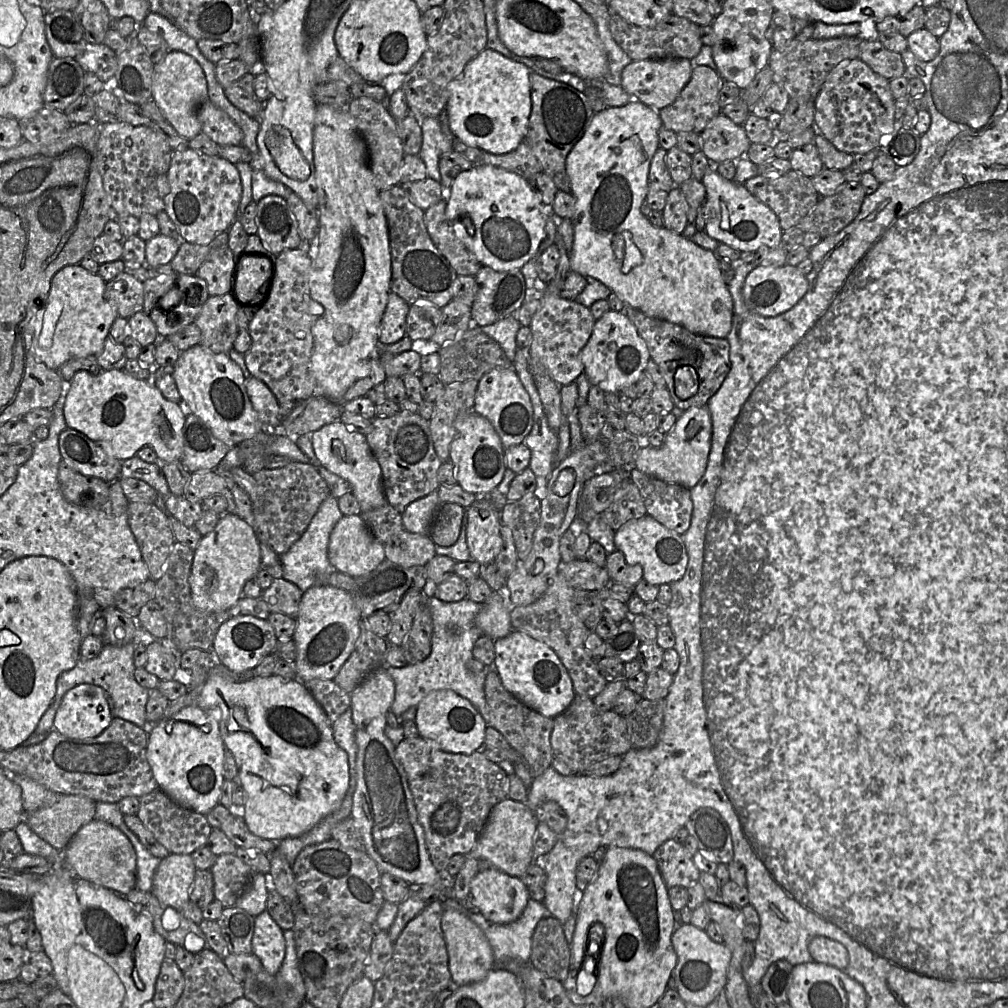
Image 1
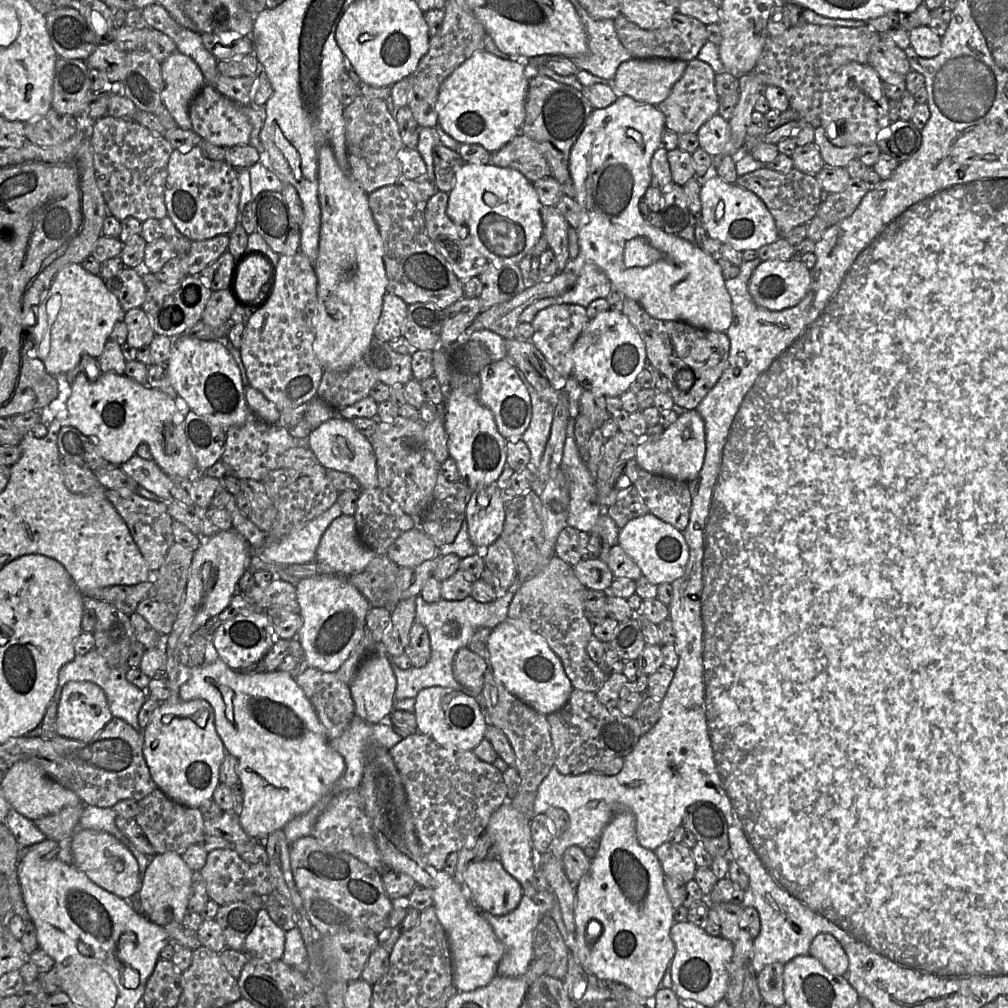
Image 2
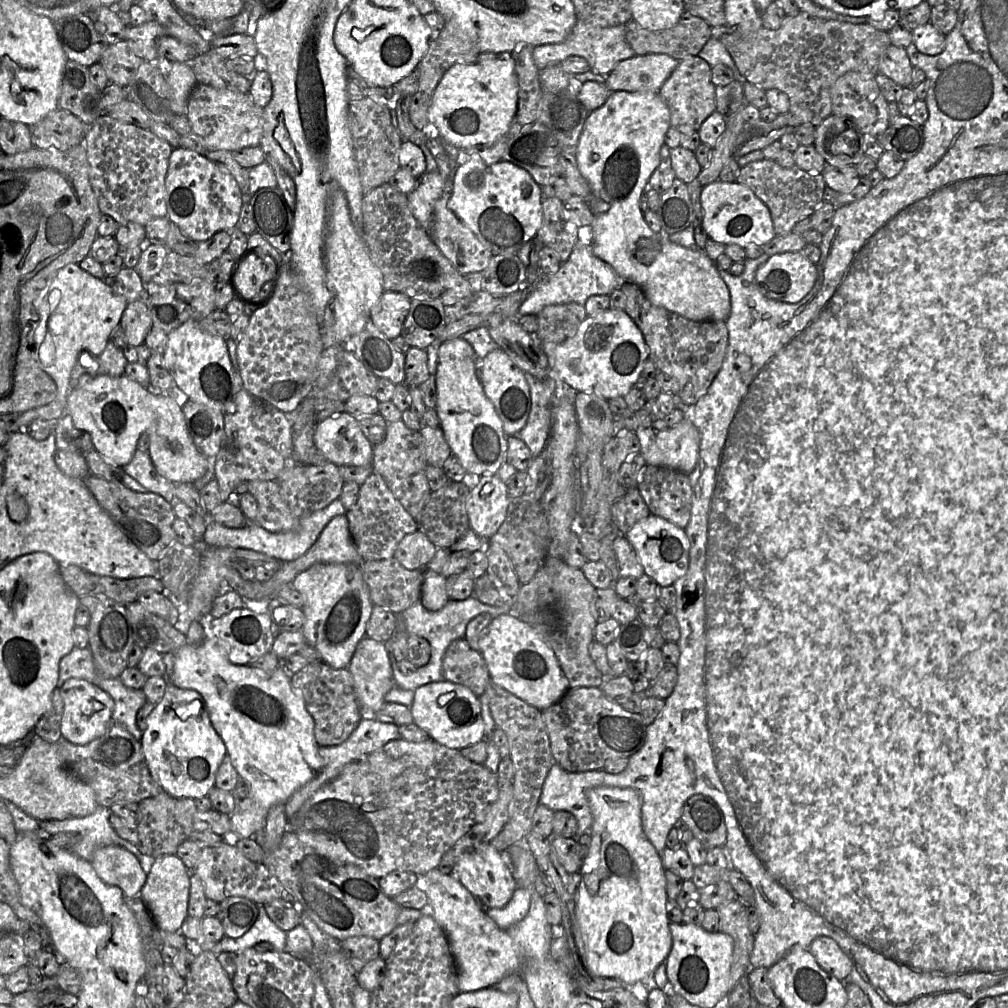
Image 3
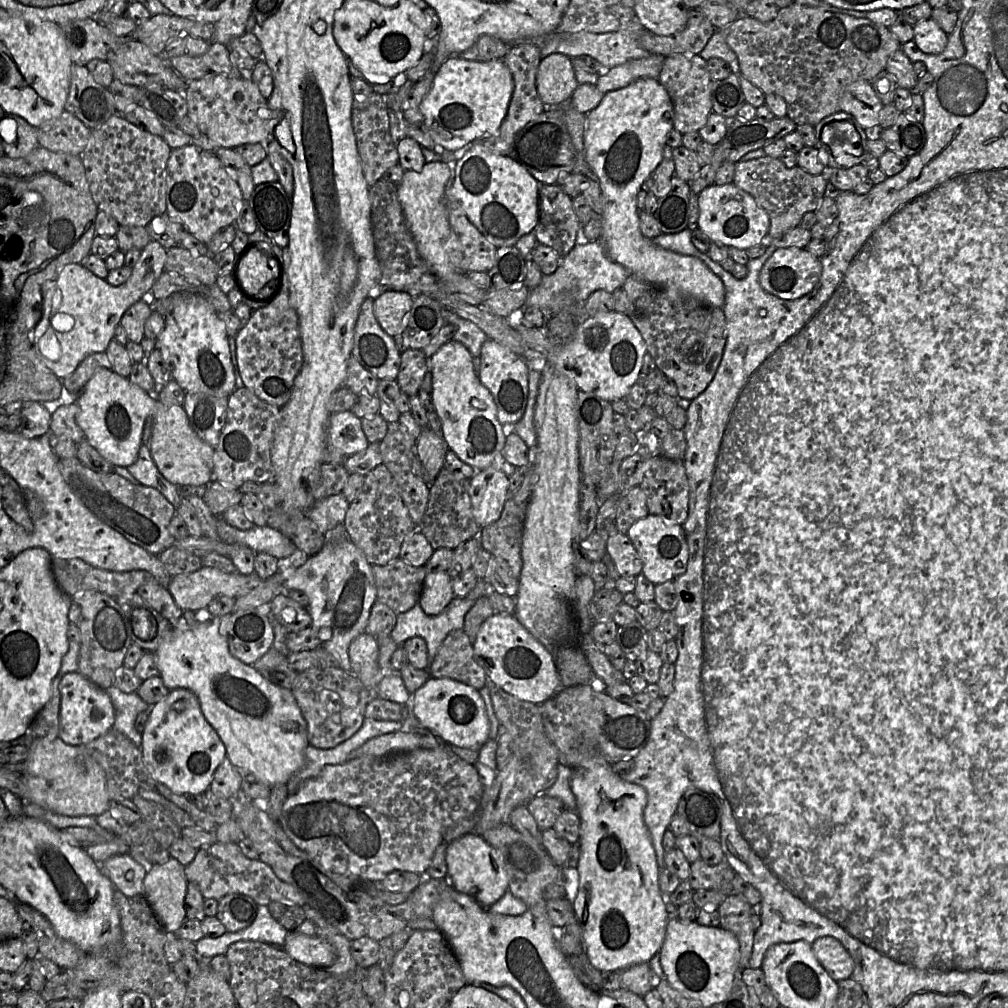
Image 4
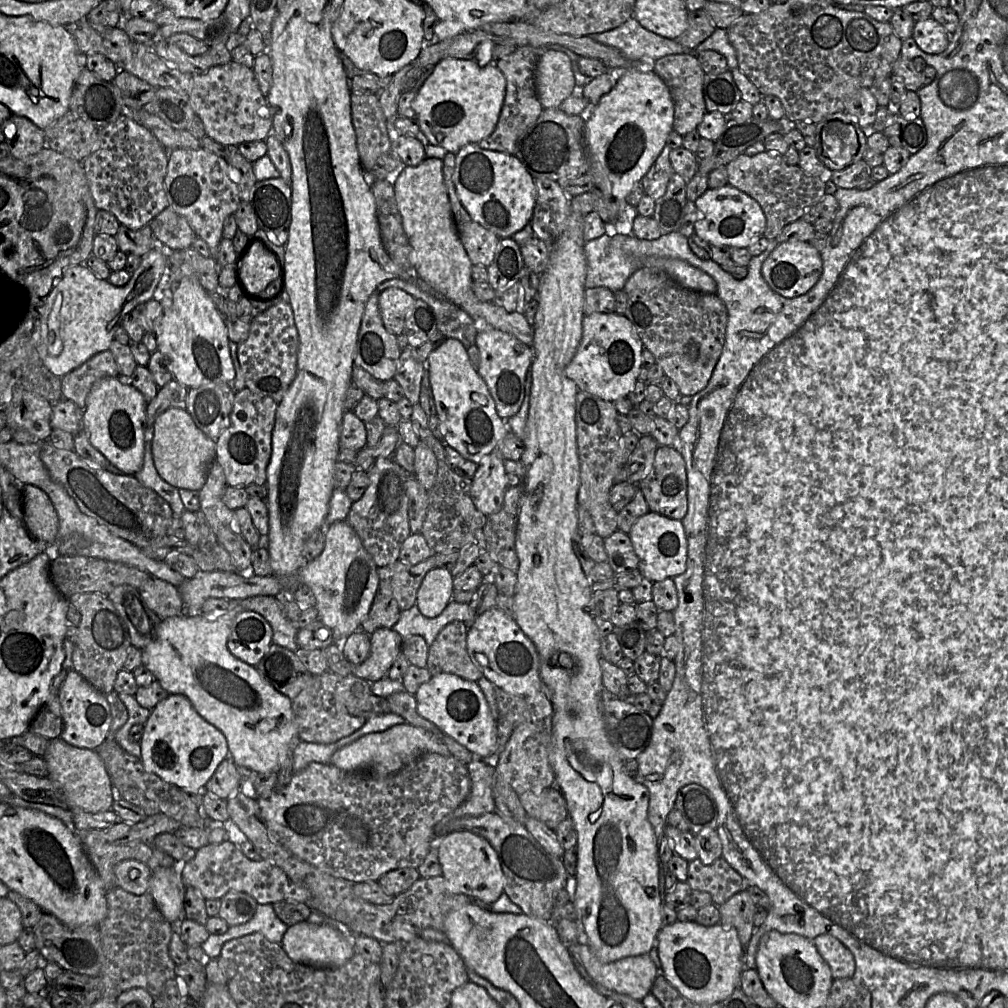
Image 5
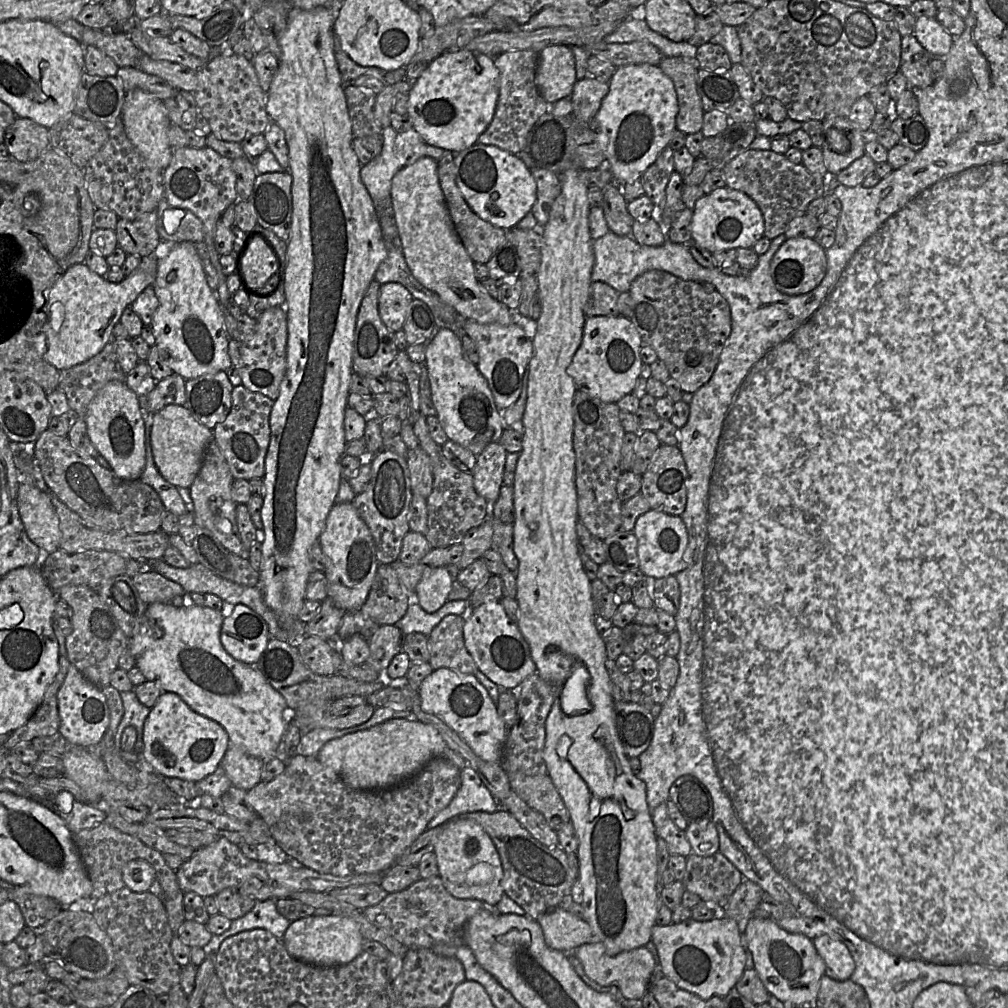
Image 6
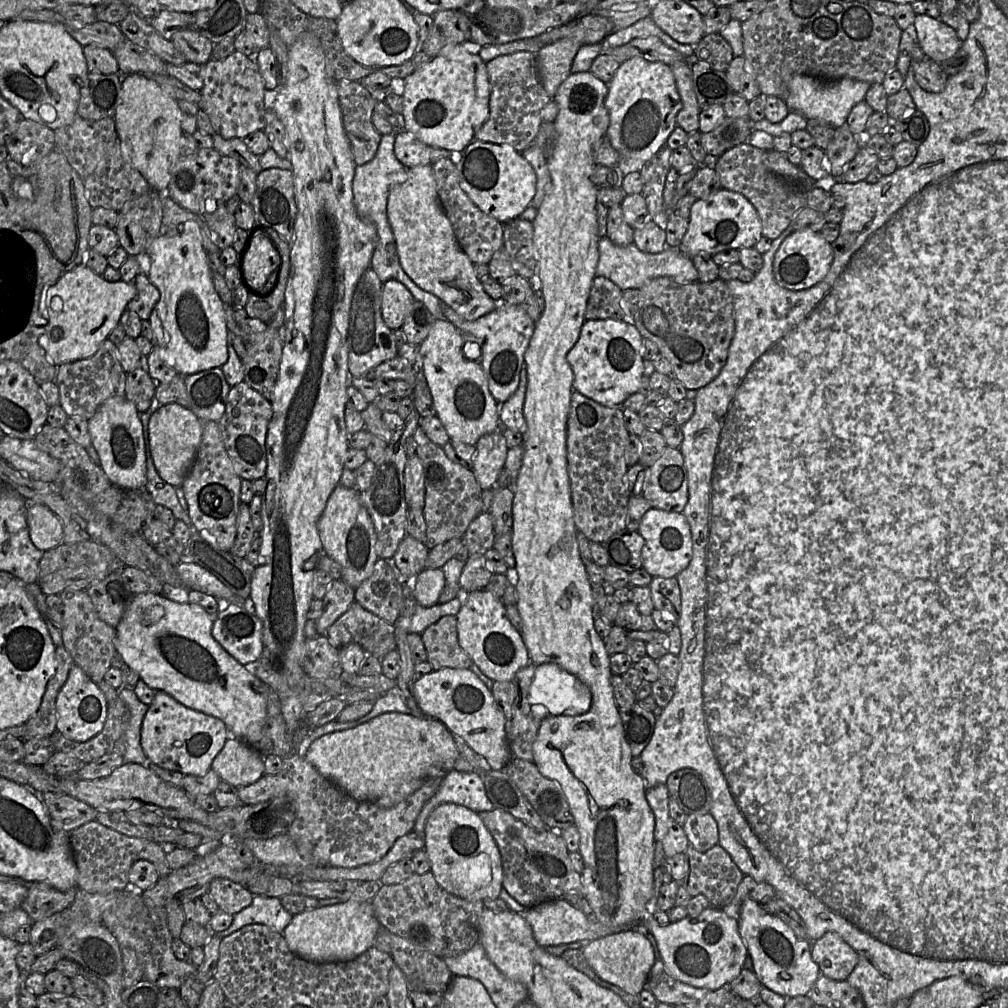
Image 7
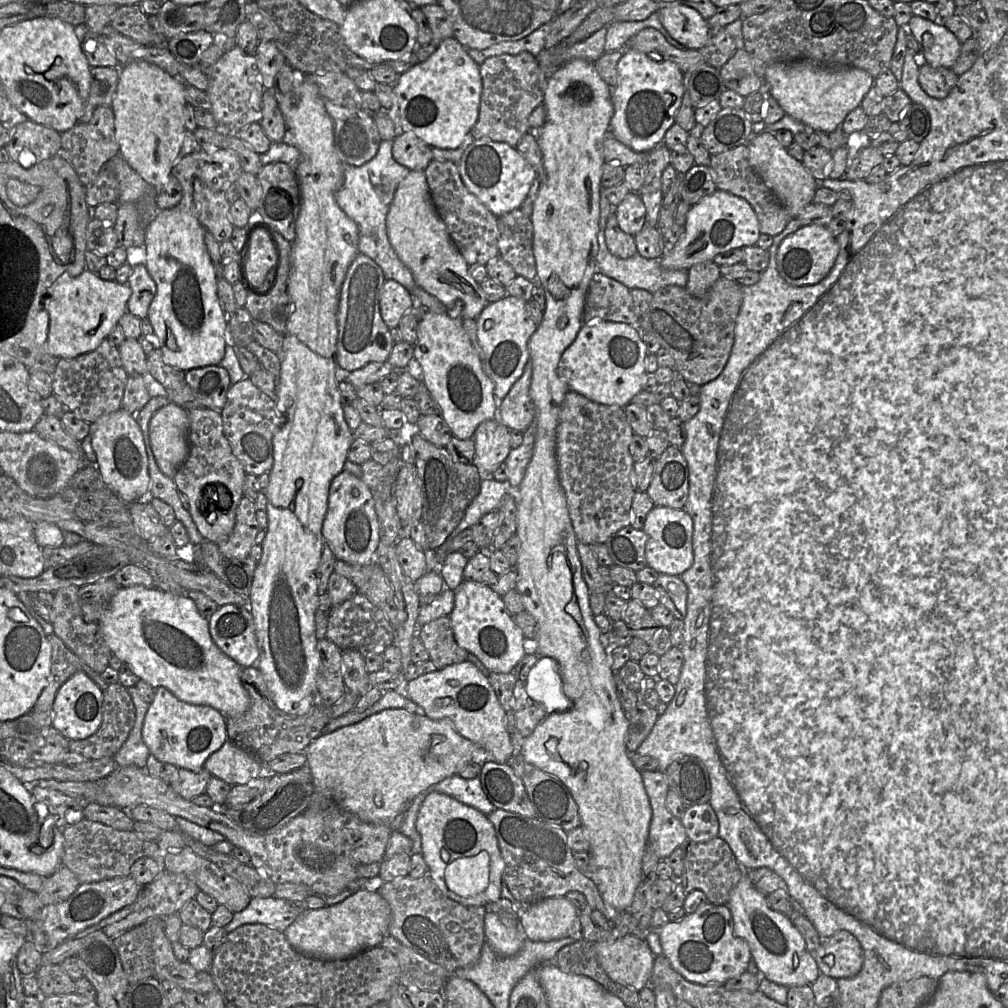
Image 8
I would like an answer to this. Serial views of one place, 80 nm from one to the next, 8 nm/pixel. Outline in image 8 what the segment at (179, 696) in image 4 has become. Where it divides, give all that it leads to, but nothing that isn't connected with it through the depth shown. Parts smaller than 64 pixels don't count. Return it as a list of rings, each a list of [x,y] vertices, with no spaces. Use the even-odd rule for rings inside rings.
[[[158,687],[144,718],[142,737],[150,754],[159,761],[200,771],[206,759],[228,740],[226,717],[210,706],[183,702],[168,689]]]

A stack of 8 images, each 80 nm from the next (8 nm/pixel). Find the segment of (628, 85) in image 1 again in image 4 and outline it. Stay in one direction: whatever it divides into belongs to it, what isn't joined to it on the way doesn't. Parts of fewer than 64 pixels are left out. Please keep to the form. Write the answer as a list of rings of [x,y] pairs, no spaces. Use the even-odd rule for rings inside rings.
[[[651,54],[645,58],[629,60],[600,75],[596,88],[603,94],[624,88],[642,78],[658,79],[665,56]]]

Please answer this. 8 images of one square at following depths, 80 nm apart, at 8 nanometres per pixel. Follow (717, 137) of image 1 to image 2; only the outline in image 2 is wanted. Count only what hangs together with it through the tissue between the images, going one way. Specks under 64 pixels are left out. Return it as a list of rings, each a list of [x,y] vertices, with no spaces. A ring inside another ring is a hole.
[[[717,113],[699,128],[697,136],[700,147],[712,157],[723,156],[731,138],[729,122]]]

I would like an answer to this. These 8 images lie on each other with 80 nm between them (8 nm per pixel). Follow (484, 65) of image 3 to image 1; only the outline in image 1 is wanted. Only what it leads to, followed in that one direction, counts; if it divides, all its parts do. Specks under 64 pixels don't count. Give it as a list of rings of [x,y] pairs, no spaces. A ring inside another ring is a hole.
[[[485,48],[449,83],[445,110],[455,138],[492,154],[515,150],[525,140],[531,114],[530,69],[497,51]]]

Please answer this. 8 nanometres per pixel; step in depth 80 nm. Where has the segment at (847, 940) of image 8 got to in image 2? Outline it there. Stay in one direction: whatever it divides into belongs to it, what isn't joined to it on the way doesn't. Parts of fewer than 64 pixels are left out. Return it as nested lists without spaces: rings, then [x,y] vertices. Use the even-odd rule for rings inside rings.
[[[819,934],[811,942],[810,953],[831,974],[845,976],[849,959],[841,944],[832,935]]]

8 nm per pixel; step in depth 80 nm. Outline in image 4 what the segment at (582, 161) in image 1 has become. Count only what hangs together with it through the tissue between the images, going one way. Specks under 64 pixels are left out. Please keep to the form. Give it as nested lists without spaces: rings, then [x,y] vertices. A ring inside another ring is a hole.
[[[653,78],[638,79],[624,88],[607,92],[600,104],[586,114],[584,132],[586,161],[597,175],[605,198],[605,208],[601,215],[600,241],[613,261],[624,266],[631,274],[660,288],[671,301],[696,300],[706,305],[723,308],[725,304],[724,284],[703,261],[696,257],[663,249],[645,237],[640,230],[637,195],[644,188],[646,179],[662,161],[667,135],[674,129],[673,121],[672,100],[660,81]]]

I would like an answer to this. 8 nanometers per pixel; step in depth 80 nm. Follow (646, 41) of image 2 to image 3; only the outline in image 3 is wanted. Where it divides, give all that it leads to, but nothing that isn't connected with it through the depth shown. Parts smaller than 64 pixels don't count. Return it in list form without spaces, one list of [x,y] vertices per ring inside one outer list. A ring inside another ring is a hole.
[[[688,11],[674,27],[662,31],[645,29],[633,19],[624,25],[626,40],[636,55],[666,54],[679,61],[699,54],[712,37],[712,27]]]

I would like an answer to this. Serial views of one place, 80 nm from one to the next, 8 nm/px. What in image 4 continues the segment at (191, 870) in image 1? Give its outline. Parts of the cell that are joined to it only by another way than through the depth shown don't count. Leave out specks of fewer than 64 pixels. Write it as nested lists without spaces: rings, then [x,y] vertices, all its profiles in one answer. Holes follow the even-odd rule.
[[[172,857],[163,864],[153,864],[152,868],[144,877],[142,894],[149,903],[158,921],[167,932],[176,933],[182,922],[186,919],[184,899],[187,883],[184,865]]]

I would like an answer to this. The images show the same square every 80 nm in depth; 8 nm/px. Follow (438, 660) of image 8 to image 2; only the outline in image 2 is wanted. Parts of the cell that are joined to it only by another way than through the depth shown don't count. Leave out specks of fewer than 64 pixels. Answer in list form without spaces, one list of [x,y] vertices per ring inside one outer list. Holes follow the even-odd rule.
[[[468,647],[460,648],[453,659],[453,676],[475,698],[481,694],[487,662]]]

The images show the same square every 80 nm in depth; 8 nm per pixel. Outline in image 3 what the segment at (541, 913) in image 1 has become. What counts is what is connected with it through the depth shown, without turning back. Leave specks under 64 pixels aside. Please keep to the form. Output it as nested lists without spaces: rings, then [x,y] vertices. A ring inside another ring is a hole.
[[[516,888],[511,900],[505,907],[483,910],[500,928],[507,929],[525,918],[530,904],[531,895],[529,891],[524,888]]]

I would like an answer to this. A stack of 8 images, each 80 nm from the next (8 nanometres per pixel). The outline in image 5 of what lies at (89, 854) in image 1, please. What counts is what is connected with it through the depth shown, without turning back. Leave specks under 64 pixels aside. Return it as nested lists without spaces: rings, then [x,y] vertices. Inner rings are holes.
[[[126,859],[114,867],[116,885],[134,895],[142,895],[148,891],[152,870],[144,863]]]

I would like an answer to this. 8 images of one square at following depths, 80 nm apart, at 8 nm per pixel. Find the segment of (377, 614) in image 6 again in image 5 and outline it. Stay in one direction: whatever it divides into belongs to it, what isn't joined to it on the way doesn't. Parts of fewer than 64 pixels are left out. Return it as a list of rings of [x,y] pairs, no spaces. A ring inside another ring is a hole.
[[[378,590],[360,630],[371,635],[378,628],[392,629],[399,620],[401,612],[397,601],[392,596]]]

